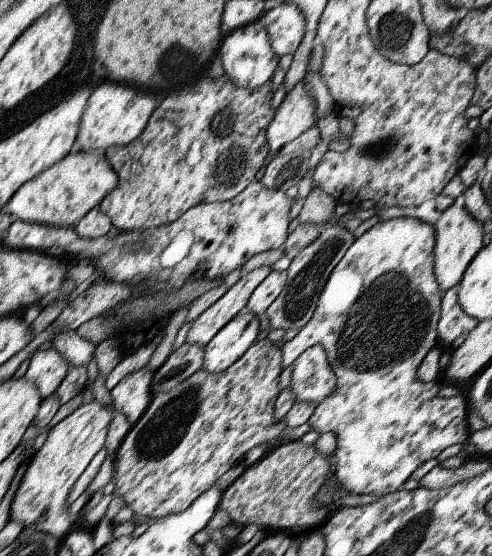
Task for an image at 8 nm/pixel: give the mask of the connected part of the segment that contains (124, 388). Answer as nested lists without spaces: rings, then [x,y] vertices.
[[[146,366],[127,374],[110,390],[112,407],[124,413],[134,424],[152,400],[151,383],[154,372]]]

